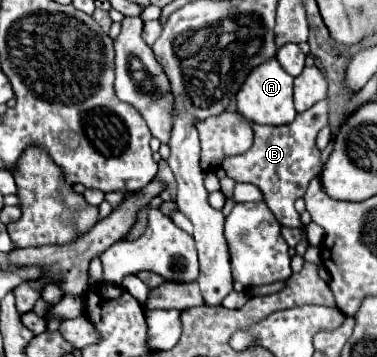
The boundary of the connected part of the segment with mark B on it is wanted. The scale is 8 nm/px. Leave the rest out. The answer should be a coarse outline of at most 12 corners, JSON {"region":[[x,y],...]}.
{"region":[[326,100],[286,126],[250,124],[252,148],[224,158],[234,182],[258,186],[282,226],[322,172],[316,134]]}

